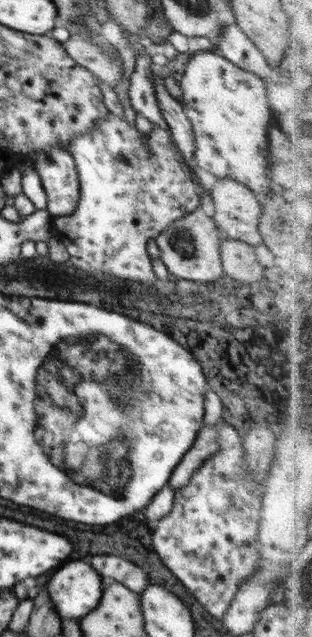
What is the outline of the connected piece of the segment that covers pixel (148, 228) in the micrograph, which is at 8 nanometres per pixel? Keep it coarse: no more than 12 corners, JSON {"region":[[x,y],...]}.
{"region":[[109,112],[72,140],[73,266],[156,280],[147,253],[201,206],[169,130]]}

